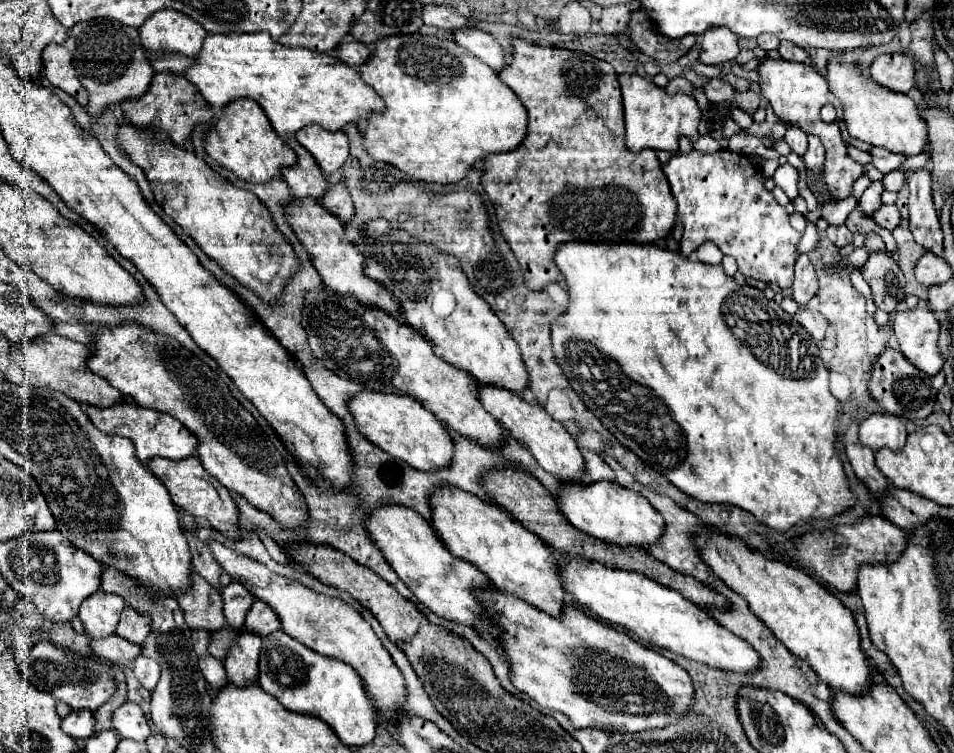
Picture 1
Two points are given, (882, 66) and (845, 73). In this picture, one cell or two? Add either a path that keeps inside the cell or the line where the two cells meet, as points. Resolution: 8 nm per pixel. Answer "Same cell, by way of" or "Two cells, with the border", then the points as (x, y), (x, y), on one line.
Two cells, with the border (867, 74), (868, 79), (870, 79), (870, 81), (876, 82), (879, 86), (882, 86), (882, 89), (889, 89), (892, 90), (894, 93), (911, 94)

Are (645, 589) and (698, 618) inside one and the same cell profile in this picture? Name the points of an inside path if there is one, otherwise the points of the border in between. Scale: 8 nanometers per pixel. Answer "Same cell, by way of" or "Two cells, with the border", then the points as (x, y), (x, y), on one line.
Same cell, by way of (654, 610)

